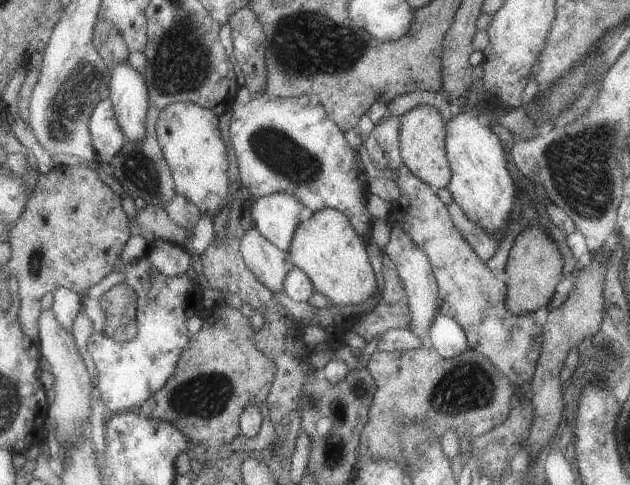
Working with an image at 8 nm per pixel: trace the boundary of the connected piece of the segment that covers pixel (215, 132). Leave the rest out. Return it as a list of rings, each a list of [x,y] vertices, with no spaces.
[[[176,102],[166,105],[160,110],[154,127],[160,151],[171,169],[171,176],[175,185],[176,194],[183,195],[198,209],[200,215],[212,218],[220,208],[229,203],[226,196],[228,192],[228,146],[224,143],[219,129],[218,112],[204,109],[190,102]]]

